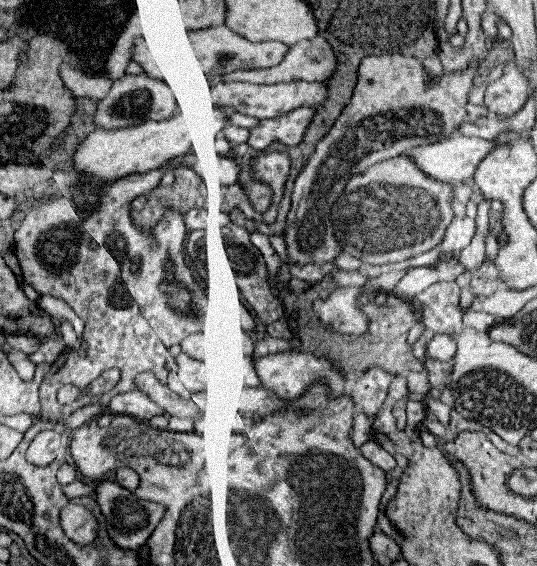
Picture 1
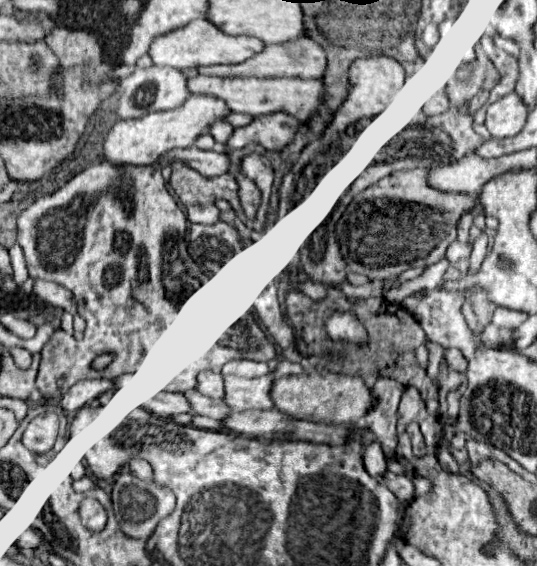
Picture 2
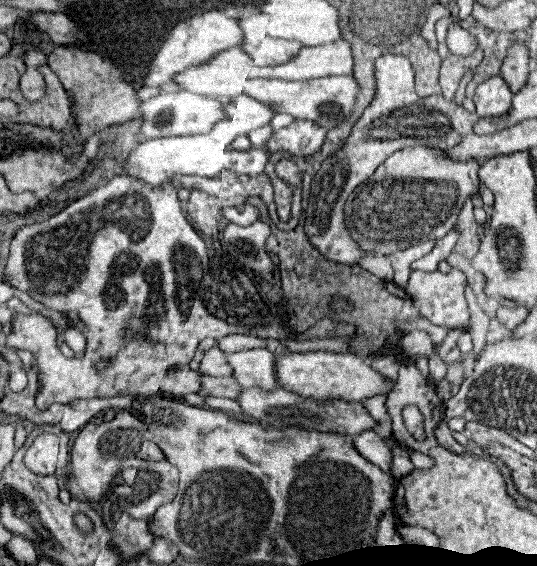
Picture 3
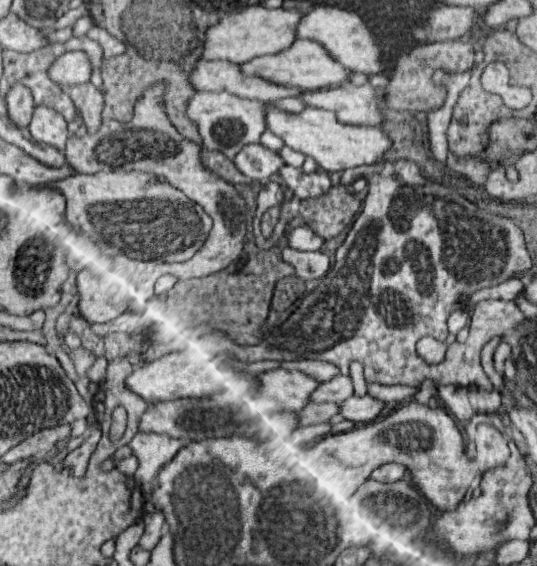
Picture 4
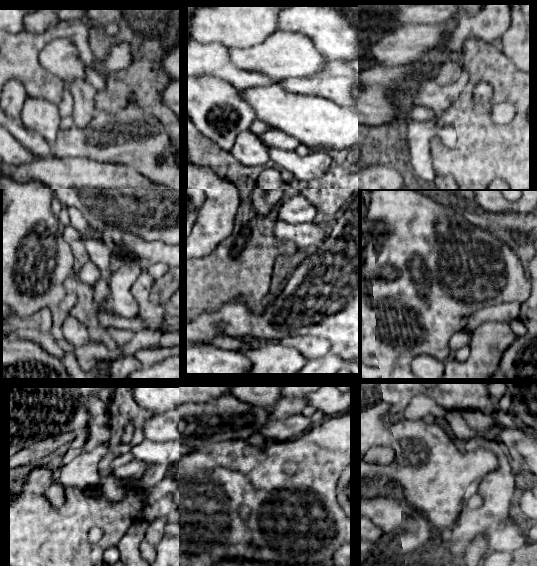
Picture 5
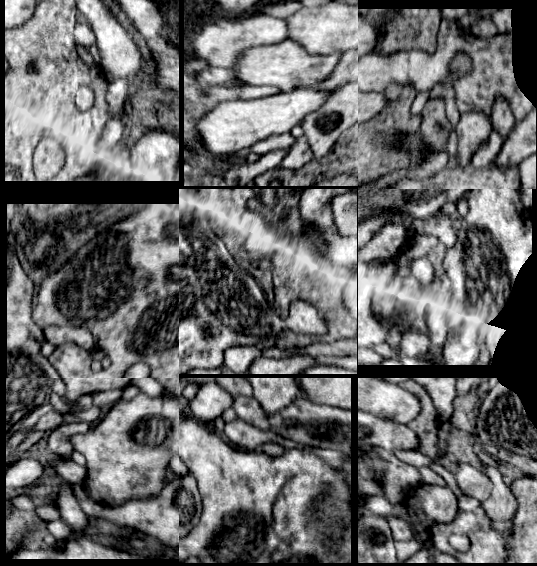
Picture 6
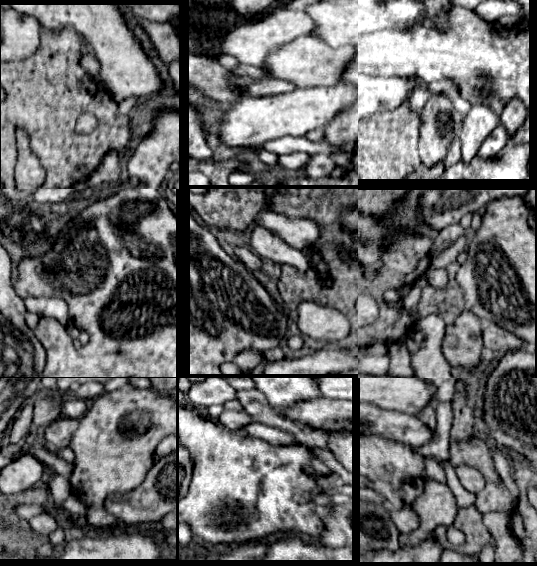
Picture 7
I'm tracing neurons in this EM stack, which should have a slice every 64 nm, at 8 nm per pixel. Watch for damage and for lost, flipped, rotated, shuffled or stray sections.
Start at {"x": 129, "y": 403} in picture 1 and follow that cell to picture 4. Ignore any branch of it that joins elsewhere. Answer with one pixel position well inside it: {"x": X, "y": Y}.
{"x": 361, "y": 410}

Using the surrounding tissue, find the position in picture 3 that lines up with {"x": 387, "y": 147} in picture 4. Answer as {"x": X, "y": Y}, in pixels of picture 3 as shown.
{"x": 152, "y": 154}

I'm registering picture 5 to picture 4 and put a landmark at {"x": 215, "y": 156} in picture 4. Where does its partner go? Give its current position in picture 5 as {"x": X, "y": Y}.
{"x": 210, "y": 140}

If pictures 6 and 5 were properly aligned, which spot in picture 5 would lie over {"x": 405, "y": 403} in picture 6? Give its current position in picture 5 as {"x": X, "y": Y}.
{"x": 139, "y": 392}

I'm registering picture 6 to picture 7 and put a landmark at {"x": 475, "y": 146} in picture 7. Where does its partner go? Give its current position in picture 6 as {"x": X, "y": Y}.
{"x": 469, "y": 158}

